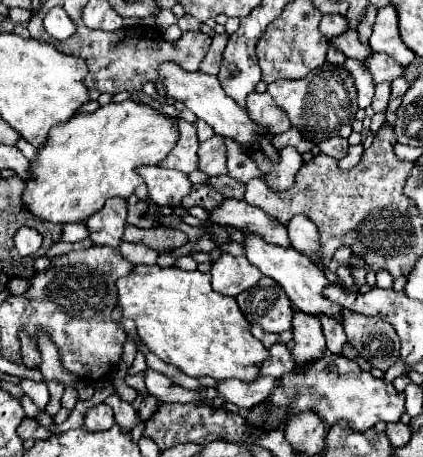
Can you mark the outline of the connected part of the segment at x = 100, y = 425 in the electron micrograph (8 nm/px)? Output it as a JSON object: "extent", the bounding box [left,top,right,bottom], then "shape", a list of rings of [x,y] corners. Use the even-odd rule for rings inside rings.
{"extent":[83,403,115,433],"shape":[[[105,403],[101,405],[95,405],[95,407],[89,407],[85,411],[85,419],[83,419],[83,429],[91,431],[91,433],[97,433],[97,431],[105,431],[109,427],[113,427],[115,423],[115,417],[113,417],[113,409]]]}

